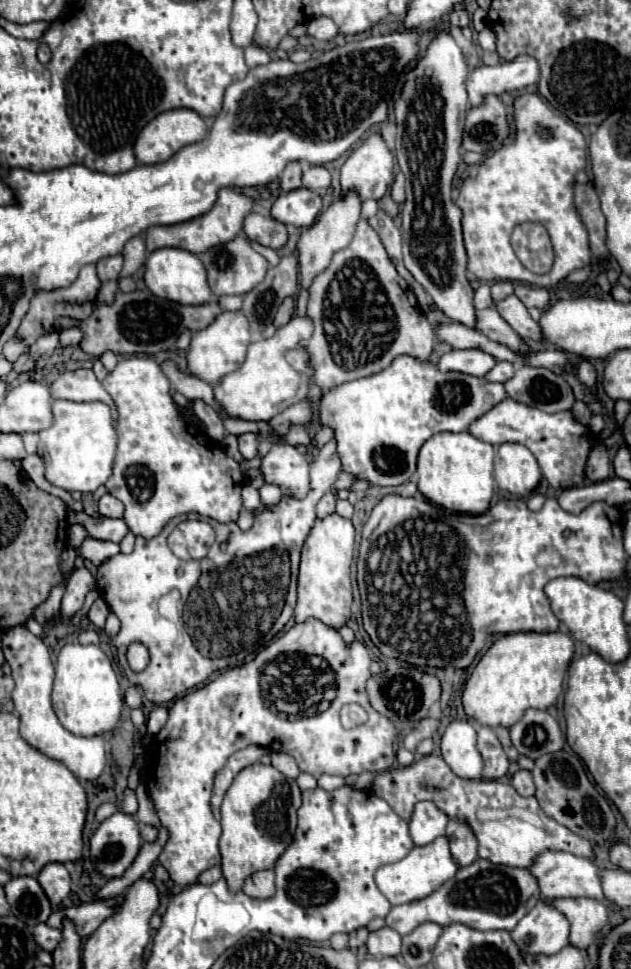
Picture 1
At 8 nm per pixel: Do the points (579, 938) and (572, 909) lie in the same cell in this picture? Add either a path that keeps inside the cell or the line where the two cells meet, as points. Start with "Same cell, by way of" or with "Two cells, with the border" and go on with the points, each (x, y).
Same cell, by way of (576, 924)

